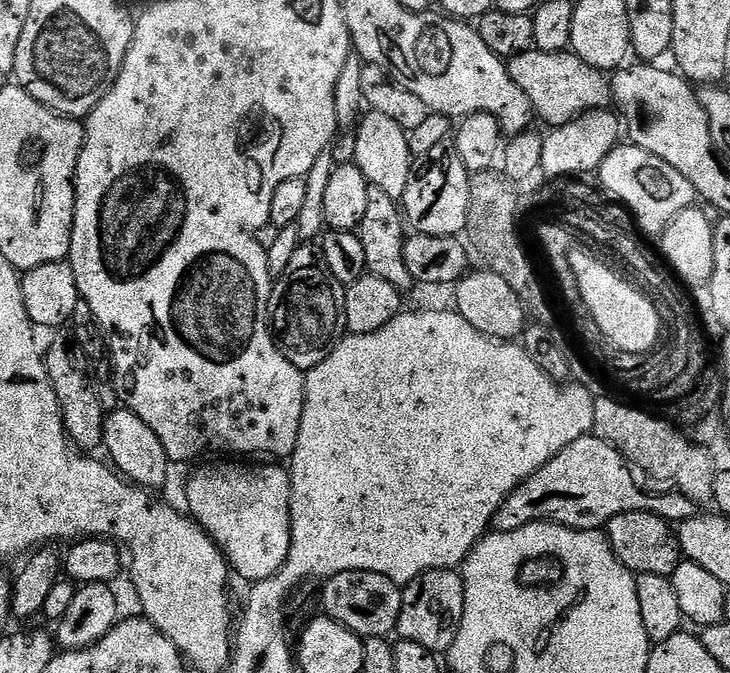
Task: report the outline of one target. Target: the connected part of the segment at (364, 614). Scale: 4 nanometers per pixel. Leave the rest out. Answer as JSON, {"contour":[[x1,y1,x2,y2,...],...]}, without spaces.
{"contour":[[343,572,334,574,323,581,320,592,320,604,323,615,334,622,346,626,361,638,391,637,398,626,398,618,402,614,401,585,393,582,386,574,370,574,369,572]]}

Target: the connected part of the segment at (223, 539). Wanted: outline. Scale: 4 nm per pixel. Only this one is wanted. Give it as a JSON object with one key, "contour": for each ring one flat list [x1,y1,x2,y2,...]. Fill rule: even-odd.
{"contour":[[228,462,232,464,212,464,209,468,200,468,188,480,188,489,185,490,184,496,188,499,187,511,193,520,200,525,203,532,210,537,216,545,220,547,220,552,228,561,229,569,233,573,236,572,242,579,247,582,255,582,258,580,266,580,278,574,278,570,282,570,282,566,286,562,286,554,290,552,290,490,292,489,292,477,287,467,281,466,276,462]]}

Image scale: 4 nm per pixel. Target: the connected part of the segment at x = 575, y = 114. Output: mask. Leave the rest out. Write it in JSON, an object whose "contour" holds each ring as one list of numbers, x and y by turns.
{"contour":[[570,50,563,52,523,52,511,57,507,61,510,78,514,78,514,83,526,94,526,98,532,103,532,111,537,117,540,116,548,123,549,129,561,128,570,121,577,120,584,112,599,112,607,109,612,104,612,82,605,73,600,72,594,66,582,62]]}

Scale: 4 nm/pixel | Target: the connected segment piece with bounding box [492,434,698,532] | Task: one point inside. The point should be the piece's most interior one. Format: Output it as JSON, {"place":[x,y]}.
{"place":[584,487]}

